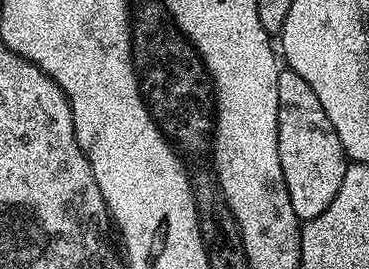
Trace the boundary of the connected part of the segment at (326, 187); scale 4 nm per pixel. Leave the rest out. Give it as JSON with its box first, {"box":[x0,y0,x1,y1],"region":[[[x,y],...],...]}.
{"box":[277,69,348,221],"region":[[[289,69],[280,70],[277,77],[277,153],[281,157],[281,173],[285,173],[285,185],[289,189],[293,213],[297,213],[300,221],[325,213],[325,209],[329,209],[329,201],[337,197],[337,189],[341,189],[341,177],[345,177],[348,160],[344,156],[341,141],[337,141],[337,129],[333,129],[333,121],[329,121],[317,93],[313,93],[305,77]]]}

